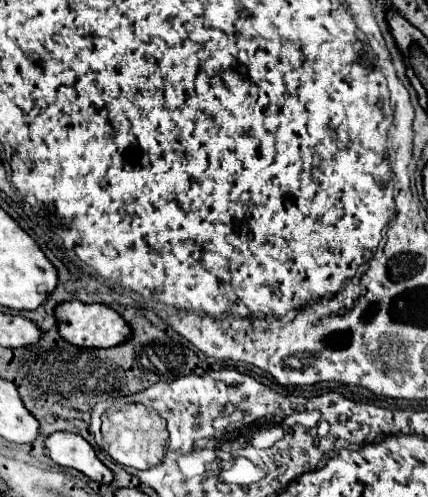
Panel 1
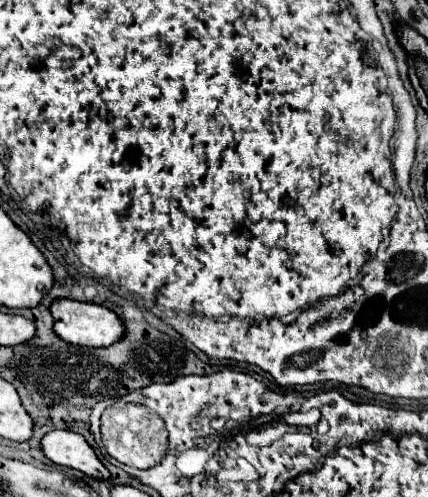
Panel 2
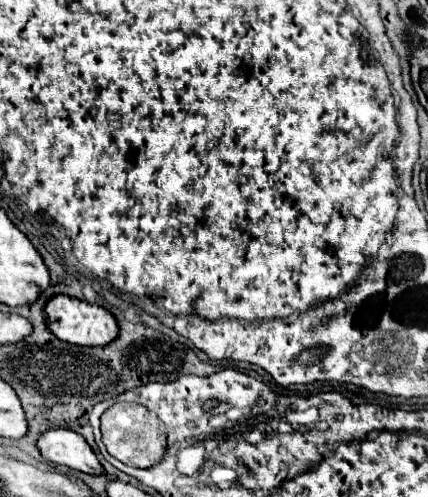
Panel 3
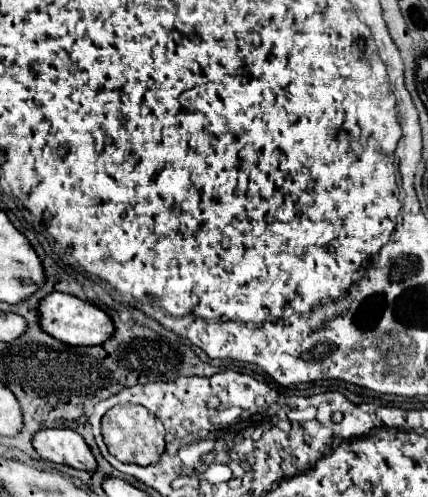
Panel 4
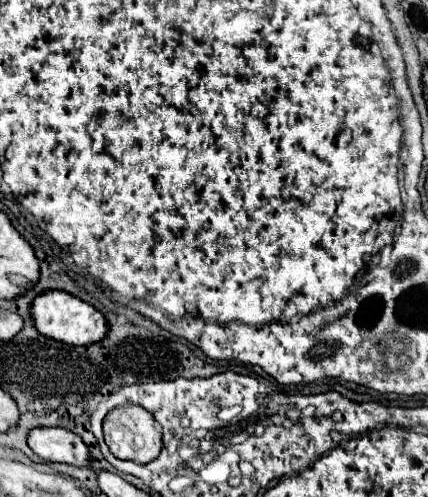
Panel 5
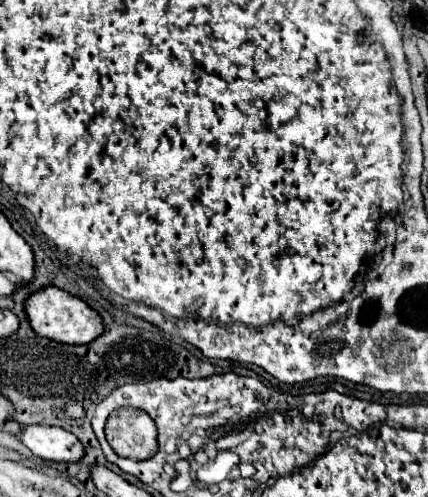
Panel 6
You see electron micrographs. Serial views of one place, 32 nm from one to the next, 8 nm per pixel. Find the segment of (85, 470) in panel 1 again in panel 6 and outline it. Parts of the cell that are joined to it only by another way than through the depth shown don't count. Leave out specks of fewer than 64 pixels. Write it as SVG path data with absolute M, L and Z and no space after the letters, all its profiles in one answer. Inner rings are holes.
M28 426L20 432L22 444L38 458L52 462L80 462L84 456L82 442L68 430L56 426Z

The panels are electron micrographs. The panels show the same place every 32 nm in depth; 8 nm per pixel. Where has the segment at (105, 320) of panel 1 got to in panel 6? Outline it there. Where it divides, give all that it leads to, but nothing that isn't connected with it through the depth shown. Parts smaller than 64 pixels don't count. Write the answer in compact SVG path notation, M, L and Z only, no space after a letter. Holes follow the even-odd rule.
M54 286L42 288L36 294L32 294L26 300L26 314L36 334L64 344L88 344L104 332L102 316L94 308L90 308L84 300Z

